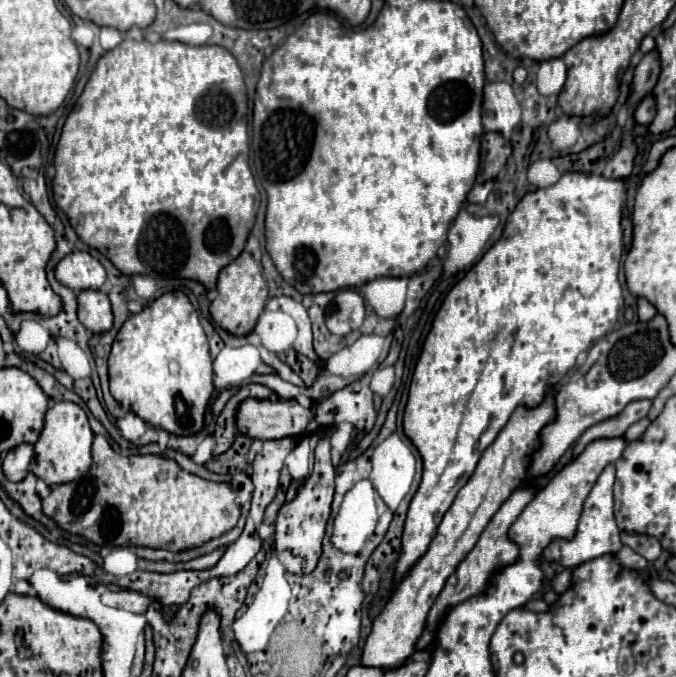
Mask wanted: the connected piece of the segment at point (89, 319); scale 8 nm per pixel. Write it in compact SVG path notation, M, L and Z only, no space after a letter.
M83 290L77 294L77 302L79 302L79 320L89 332L103 334L111 330L113 312L107 294L97 290Z

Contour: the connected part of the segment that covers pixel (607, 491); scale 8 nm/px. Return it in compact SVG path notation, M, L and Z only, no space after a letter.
M609 464L597 478L593 490L589 492L583 504L577 534L571 540L561 540L561 538L551 540L551 544L543 550L543 558L547 562L559 562L565 568L575 568L585 560L593 560L603 554L615 554L623 546L619 538L619 528L615 524L615 516L613 516L613 482L615 482L615 466Z

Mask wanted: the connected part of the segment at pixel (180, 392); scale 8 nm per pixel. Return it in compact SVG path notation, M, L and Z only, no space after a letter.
M183 292L159 296L123 324L115 342L109 356L109 384L121 408L169 434L199 434L205 408L215 392L213 360L207 336L189 298Z

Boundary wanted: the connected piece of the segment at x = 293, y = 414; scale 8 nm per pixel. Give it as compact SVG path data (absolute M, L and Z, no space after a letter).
M245 400L237 408L237 428L241 434L271 440L297 436L305 432L315 418L311 408L303 408L297 400Z

